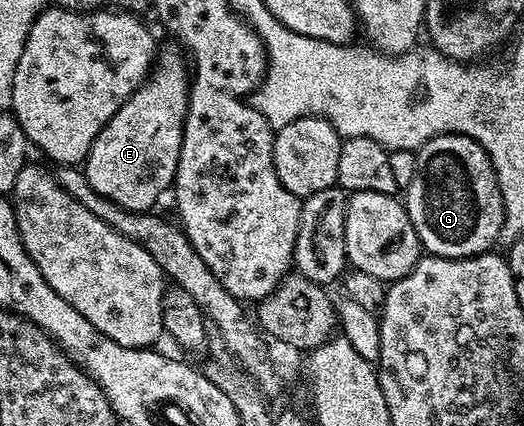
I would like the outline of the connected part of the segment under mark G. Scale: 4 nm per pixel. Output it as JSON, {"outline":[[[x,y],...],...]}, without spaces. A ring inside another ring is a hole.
{"outline":[[[437,134],[432,140],[428,140],[428,144],[418,147],[416,151],[416,176],[412,176],[412,184],[405,187],[404,205],[408,216],[412,220],[412,224],[418,233],[418,239],[422,242],[423,251],[427,255],[435,258],[474,258],[478,254],[484,254],[495,249],[494,241],[503,237],[502,225],[506,219],[504,212],[504,200],[500,192],[500,184],[498,177],[494,171],[492,160],[488,156],[488,152],[484,152],[484,148],[480,148],[480,144],[476,144],[476,140],[472,140],[463,134]]]}

